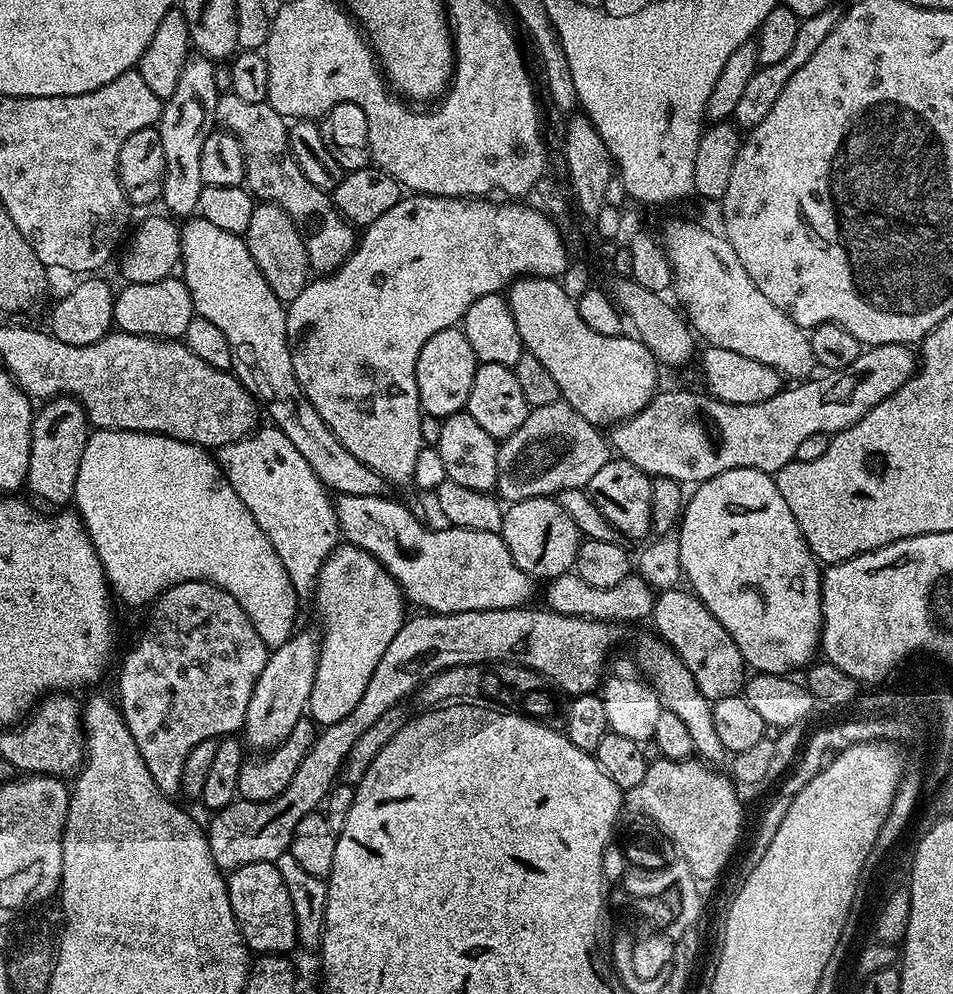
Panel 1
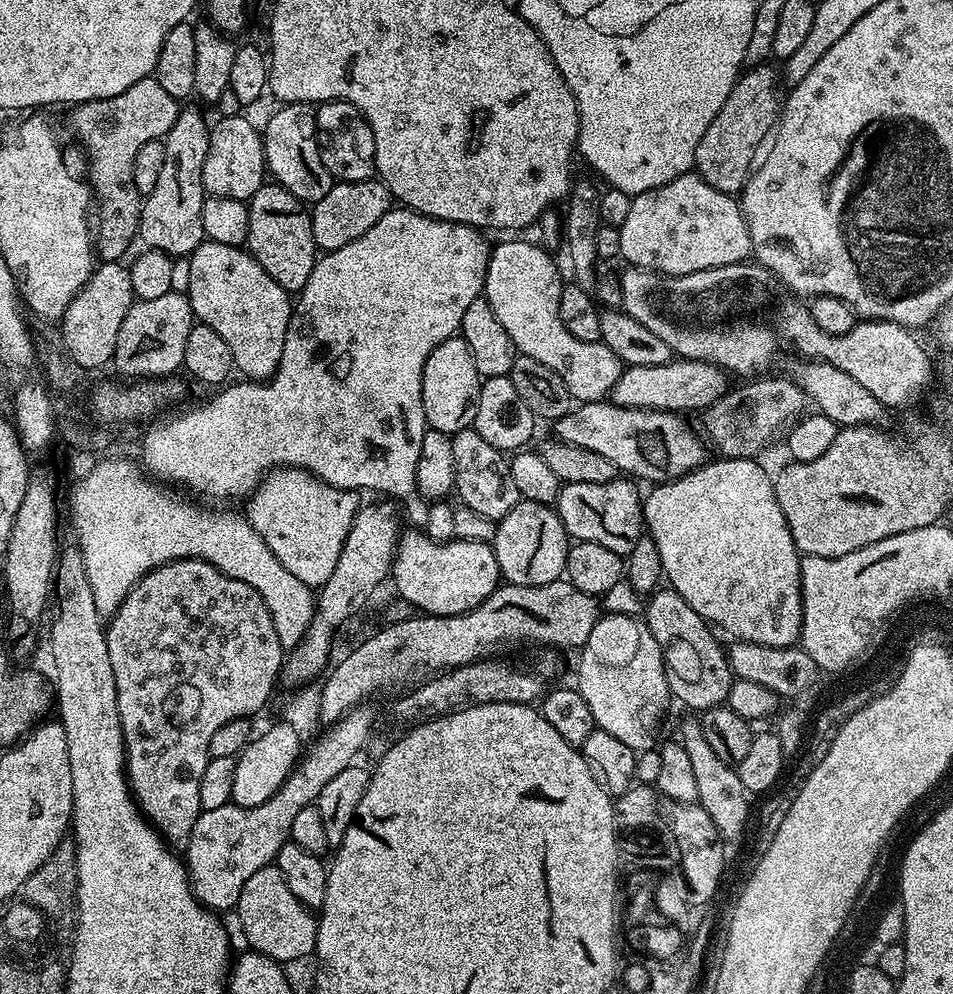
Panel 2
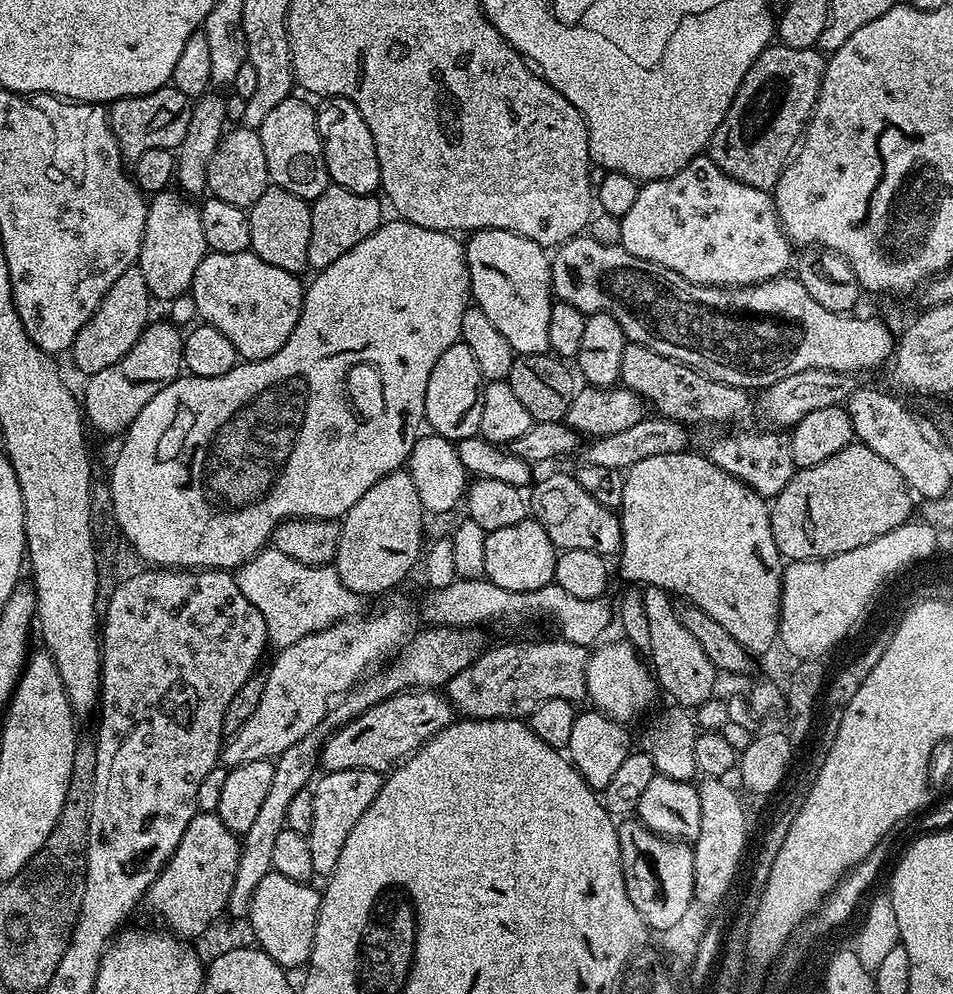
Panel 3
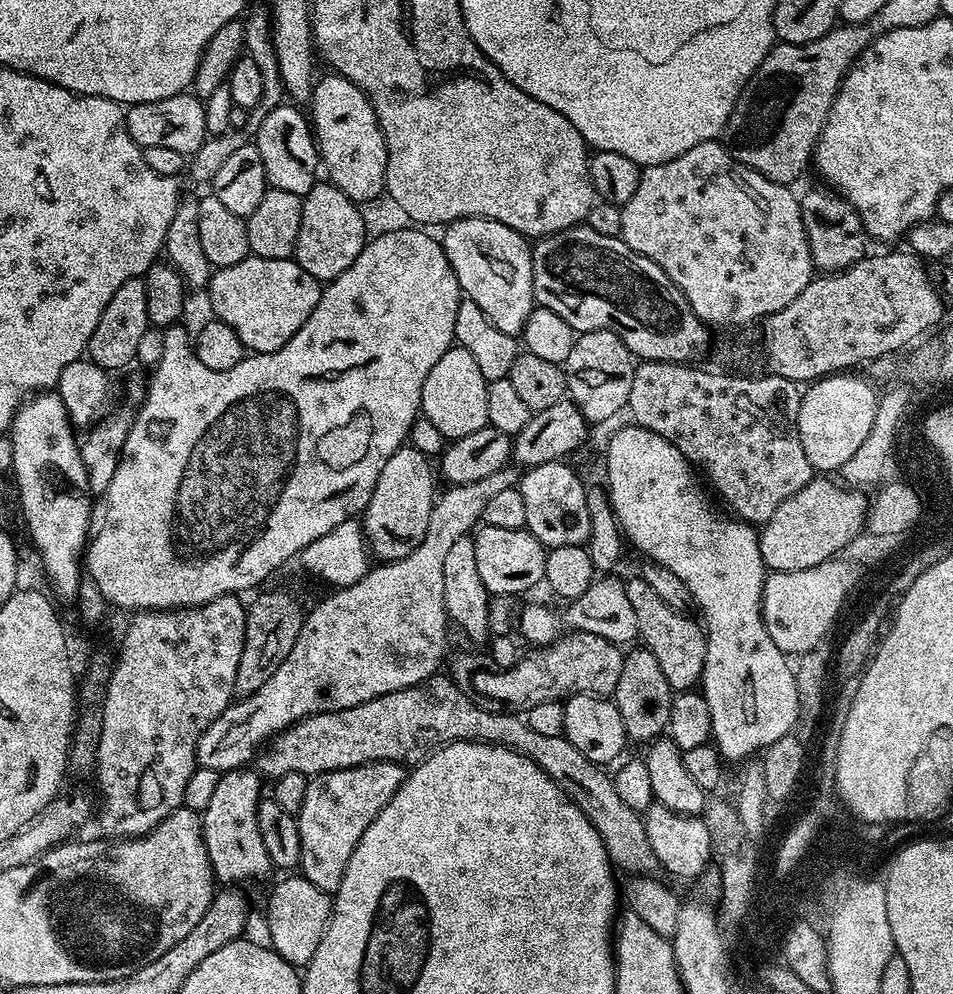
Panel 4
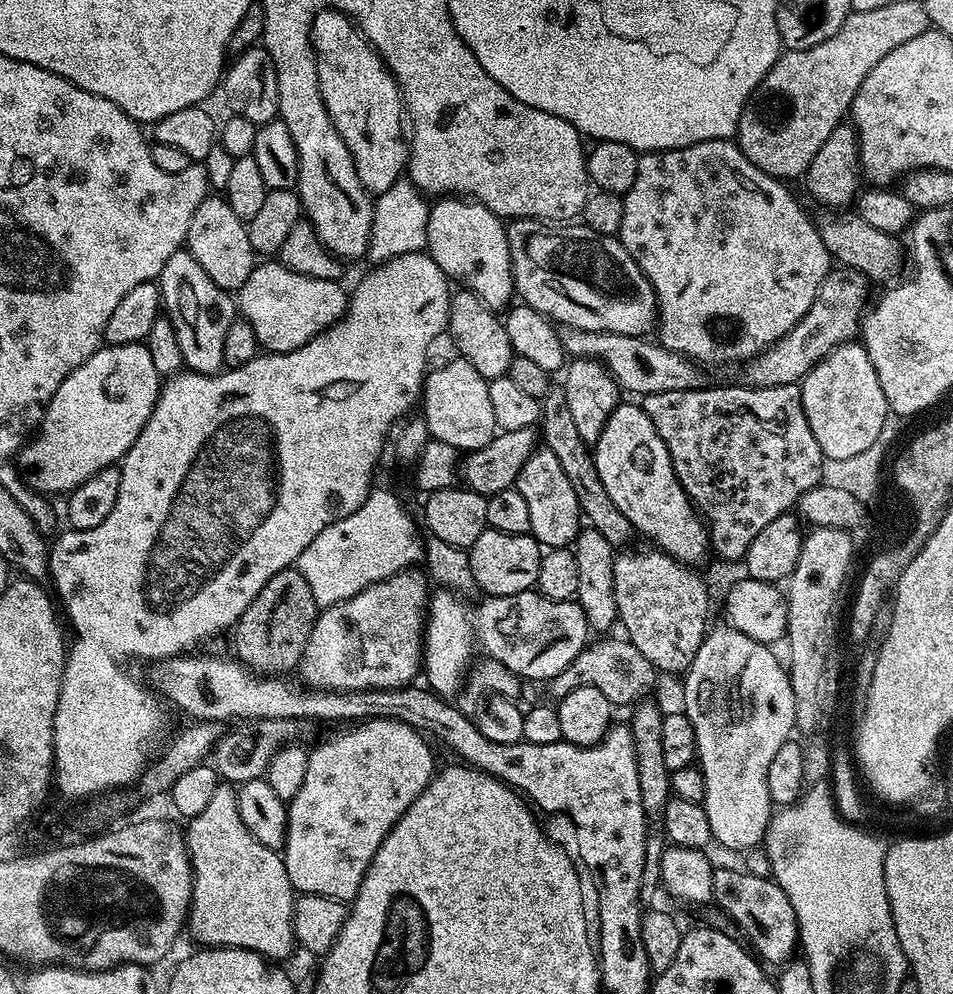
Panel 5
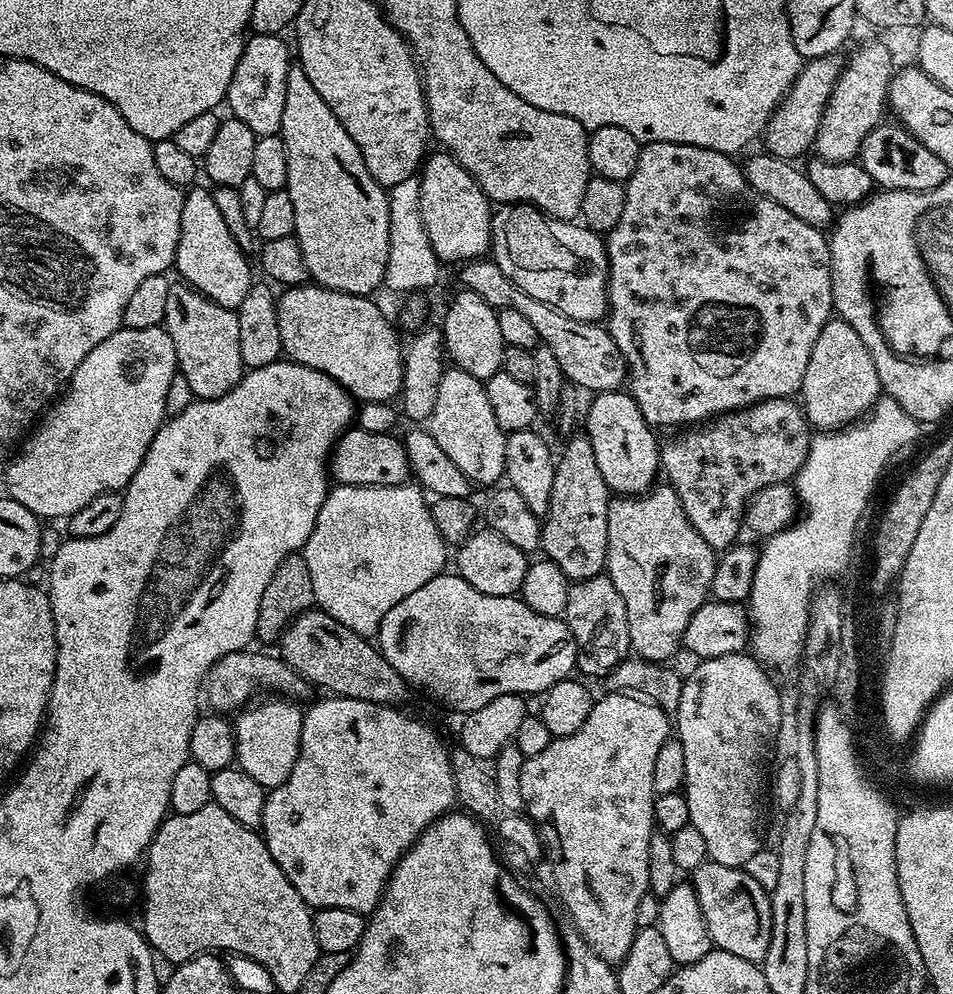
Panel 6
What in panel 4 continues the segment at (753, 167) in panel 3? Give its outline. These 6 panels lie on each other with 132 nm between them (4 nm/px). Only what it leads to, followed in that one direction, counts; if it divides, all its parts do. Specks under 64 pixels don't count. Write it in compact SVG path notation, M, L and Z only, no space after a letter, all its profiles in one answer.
M844 24L828 31L822 38L805 44L777 43L766 54L758 70L746 82L722 133L722 143L730 155L747 168L779 184L795 185L795 180L810 168L824 123L832 109L844 74L860 57L865 46L872 43L874 32L868 24Z

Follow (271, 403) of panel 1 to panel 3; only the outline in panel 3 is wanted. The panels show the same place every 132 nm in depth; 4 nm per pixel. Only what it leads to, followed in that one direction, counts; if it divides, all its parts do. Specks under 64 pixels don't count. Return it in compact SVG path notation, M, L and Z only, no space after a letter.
M251 250L238 254L209 252L194 270L190 289L195 315L203 323L222 330L234 342L237 357L244 362L259 362L282 350L294 330L304 305L305 285L294 272L278 270L262 262Z

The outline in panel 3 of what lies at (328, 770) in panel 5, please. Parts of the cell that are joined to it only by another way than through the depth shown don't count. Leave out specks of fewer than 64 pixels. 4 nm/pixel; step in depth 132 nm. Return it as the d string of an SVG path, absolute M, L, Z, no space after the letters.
M361 768L324 772L315 781L312 788L314 822L310 824L310 830L306 835L310 846L310 862L314 866L317 877L331 876L334 866L338 862L338 854L342 854L342 846L346 846L346 837L350 835L350 830L354 830L358 818L362 818L362 814L366 814L370 802L374 802L374 798L378 798L381 783L381 773Z

